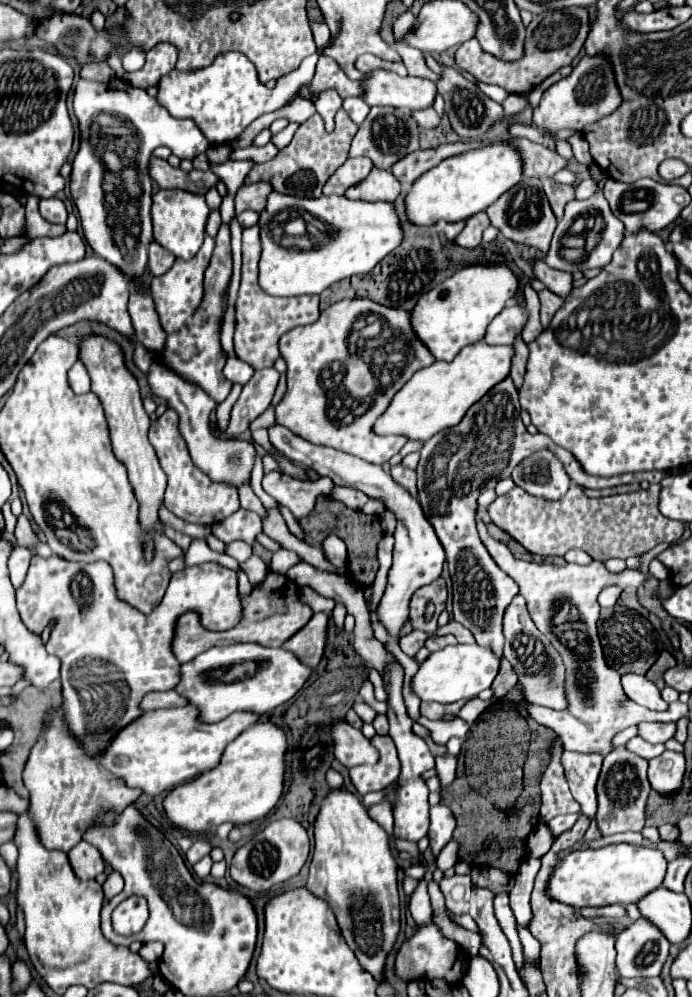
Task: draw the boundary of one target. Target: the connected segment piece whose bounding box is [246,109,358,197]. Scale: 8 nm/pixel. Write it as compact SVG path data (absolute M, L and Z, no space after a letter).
M344 109L336 113L334 119L334 131L324 129L324 121L318 113L314 113L306 123L302 123L290 141L272 161L256 165L248 177L246 183L256 183L256 181L270 181L272 187L280 193L288 195L298 195L298 197L320 197L322 187L326 179L348 159L348 149L350 141L356 135L358 125L352 123L352 119L346 115Z

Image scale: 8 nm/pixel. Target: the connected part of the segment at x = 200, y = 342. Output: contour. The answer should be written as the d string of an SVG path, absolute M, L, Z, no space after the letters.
M228 223L220 225L214 241L216 241L216 247L214 247L210 265L206 267L206 273L204 273L204 299L202 299L200 307L194 311L194 315L190 317L190 321L186 323L186 333L180 333L180 331L168 333L164 349L158 353L152 353L148 347L138 343L136 351L134 351L134 363L144 373L148 373L154 363L166 365L170 371L174 371L188 383L202 387L216 403L220 403L232 391L232 381L228 381L222 373L228 355L220 345L220 321L222 321L222 313L224 313L224 295L226 295L230 279L232 279L232 251L230 251Z

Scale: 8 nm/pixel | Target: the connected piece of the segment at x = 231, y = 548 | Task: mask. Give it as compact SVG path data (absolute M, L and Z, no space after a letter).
M236 541L236 543L230 543L230 545L226 547L226 553L232 555L238 563L244 563L244 561L252 555L252 547L246 545L246 543L242 543L242 541Z

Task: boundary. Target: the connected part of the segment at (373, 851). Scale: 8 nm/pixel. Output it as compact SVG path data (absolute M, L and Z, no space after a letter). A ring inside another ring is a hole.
M344 787L330 789L314 821L314 855L310 861L306 889L312 895L324 899L332 907L346 943L356 953L360 965L368 973L372 973L376 981L382 979L386 953L392 949L400 929L400 901L398 901L396 871L398 871L398 863L390 853L390 837L366 813L366 807L362 805L360 797L352 795ZM360 889L364 889L364 893L368 893L368 897L372 897L372 901L380 905L380 921L384 921L384 941L380 941L376 953L366 953L364 949L360 949L360 945L352 941L352 929L348 929L348 913L352 913L348 905L352 905L352 893L358 893Z

